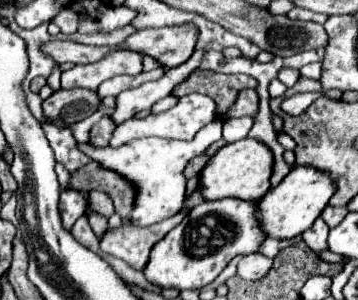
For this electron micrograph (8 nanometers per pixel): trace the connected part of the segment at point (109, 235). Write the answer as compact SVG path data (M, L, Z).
M183 208L175 218L167 218L151 226L137 226L131 220L123 222L115 230L109 228L99 238L99 246L103 252L125 260L131 268L141 270L149 258L153 244L159 242L171 228L175 228L189 212L188 208Z

